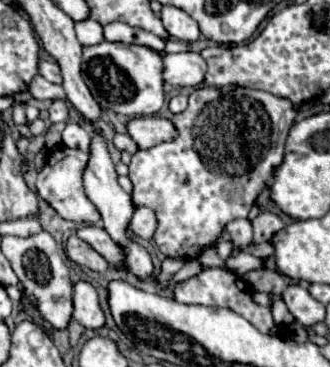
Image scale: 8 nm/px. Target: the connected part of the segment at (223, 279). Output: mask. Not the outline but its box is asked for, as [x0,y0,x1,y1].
[175,268,279,334]

